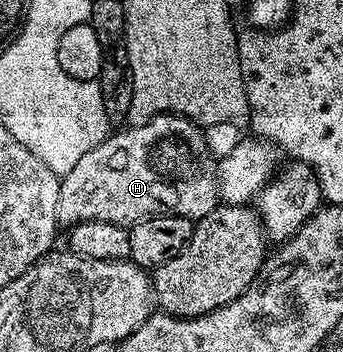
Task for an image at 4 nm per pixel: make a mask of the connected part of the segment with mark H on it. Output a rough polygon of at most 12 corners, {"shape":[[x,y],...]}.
{"shape":[[202,125],[125,126],[61,177],[58,225],[196,222],[217,207]]}

